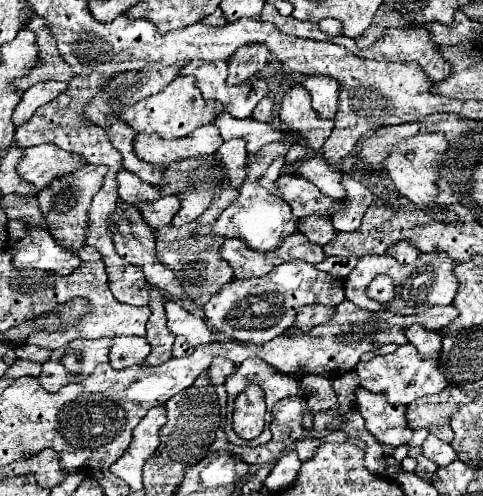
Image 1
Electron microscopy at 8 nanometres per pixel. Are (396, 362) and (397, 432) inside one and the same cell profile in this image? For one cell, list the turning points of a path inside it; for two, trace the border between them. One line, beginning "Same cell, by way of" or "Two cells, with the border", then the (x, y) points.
Two cells, with the border (361, 387), (366, 388), (366, 390), (370, 390), (370, 392), (385, 394), (392, 404), (403, 404), (407, 407)

